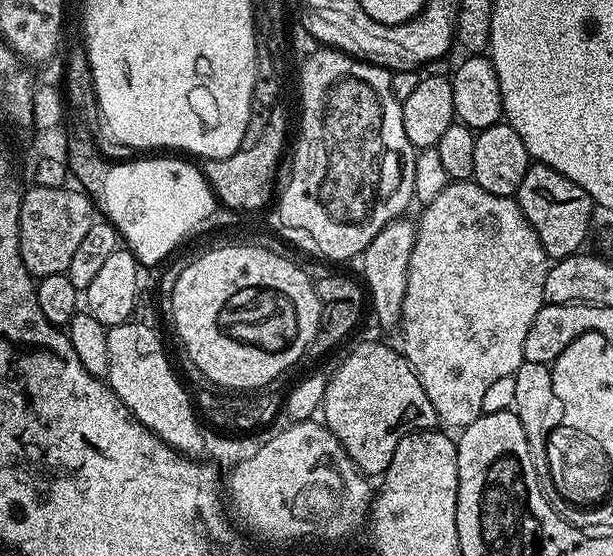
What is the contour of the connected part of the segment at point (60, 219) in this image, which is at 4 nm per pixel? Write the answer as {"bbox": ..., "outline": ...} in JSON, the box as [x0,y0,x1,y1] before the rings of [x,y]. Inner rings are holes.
{"bbox":[19,184,95,279],"outline":[[[33,184],[30,185],[30,190],[26,189],[21,195],[21,211],[19,212],[19,248],[21,249],[21,259],[27,268],[27,272],[33,275],[34,279],[41,279],[47,276],[55,276],[56,274],[64,274],[69,269],[72,258],[75,257],[75,252],[79,249],[79,243],[82,242],[83,236],[87,236],[87,228],[91,228],[91,224],[95,221],[95,206],[88,194],[80,189],[69,190],[65,186],[59,188],[43,188],[42,186]]]}

